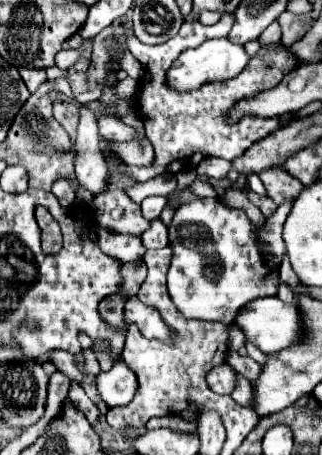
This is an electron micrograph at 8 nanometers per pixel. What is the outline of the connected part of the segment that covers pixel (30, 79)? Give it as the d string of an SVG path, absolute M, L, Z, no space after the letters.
M22 67L20 75L22 75L30 93L34 93L46 81L46 71L44 69L26 69L26 67Z

